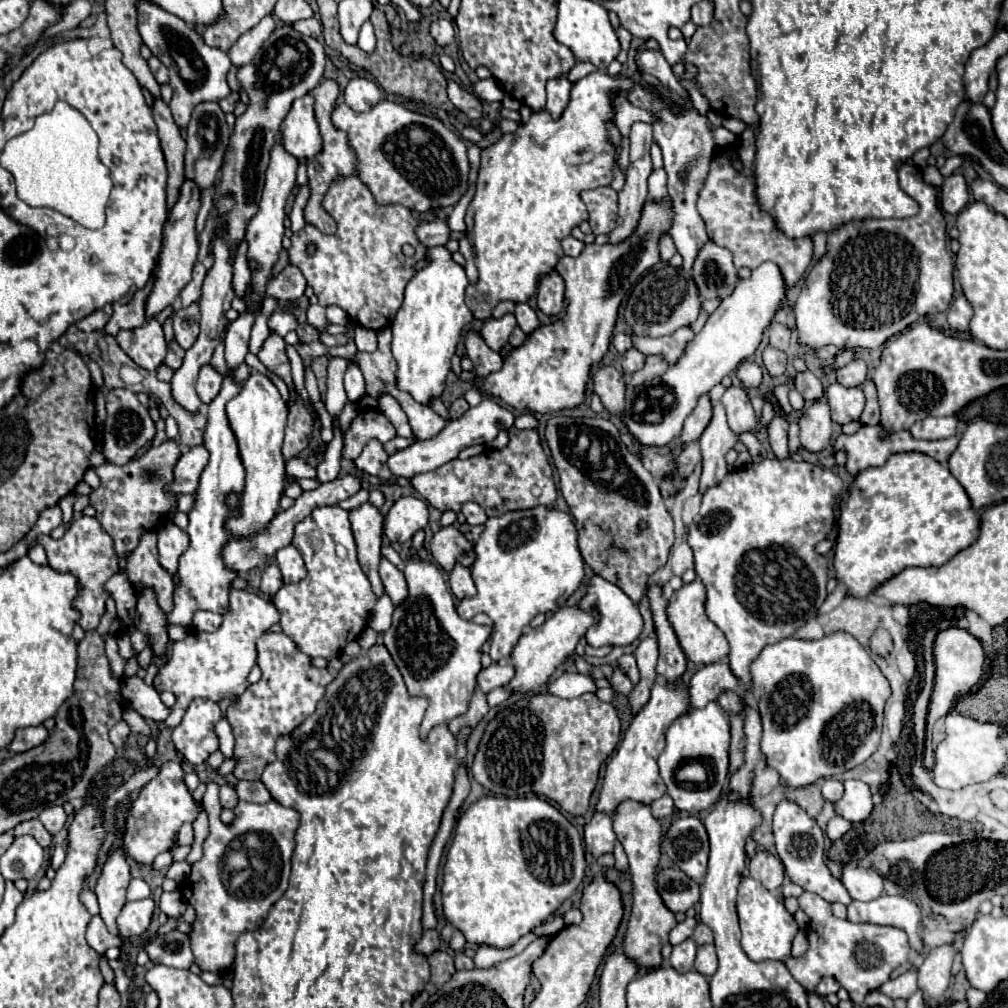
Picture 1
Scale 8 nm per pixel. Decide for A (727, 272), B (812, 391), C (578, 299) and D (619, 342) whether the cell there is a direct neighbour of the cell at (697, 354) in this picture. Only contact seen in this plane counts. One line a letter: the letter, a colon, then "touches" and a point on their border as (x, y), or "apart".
A: touches (732, 291)
B: apart
C: apart
D: apart

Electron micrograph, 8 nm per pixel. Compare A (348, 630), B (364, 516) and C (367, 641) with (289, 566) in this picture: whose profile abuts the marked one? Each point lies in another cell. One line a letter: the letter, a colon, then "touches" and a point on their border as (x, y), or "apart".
A: touches (304, 564)
B: apart
C: apart

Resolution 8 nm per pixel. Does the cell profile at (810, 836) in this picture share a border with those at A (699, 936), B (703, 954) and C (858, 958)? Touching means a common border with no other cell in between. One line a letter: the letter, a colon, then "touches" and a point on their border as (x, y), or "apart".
A: apart
B: apart
C: touches (818, 895)

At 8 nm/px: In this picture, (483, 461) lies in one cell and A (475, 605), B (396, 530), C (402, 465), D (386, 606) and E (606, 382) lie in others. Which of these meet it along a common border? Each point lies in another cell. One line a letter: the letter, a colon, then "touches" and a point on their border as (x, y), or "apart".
A: touches (522, 509)
B: touches (424, 500)
C: touches (435, 468)
D: apart
E: apart

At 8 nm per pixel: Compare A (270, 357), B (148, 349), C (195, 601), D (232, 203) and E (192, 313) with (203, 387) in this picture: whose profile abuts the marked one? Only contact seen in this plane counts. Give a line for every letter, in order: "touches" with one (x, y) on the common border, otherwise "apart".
A: apart
B: apart
C: touches (218, 391)
D: touches (197, 380)
E: apart

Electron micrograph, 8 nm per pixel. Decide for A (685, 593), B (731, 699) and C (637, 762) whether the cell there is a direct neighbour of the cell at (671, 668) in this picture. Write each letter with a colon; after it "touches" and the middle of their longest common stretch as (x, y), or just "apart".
A: touches (674, 631)
B: apart
C: touches (668, 681)

